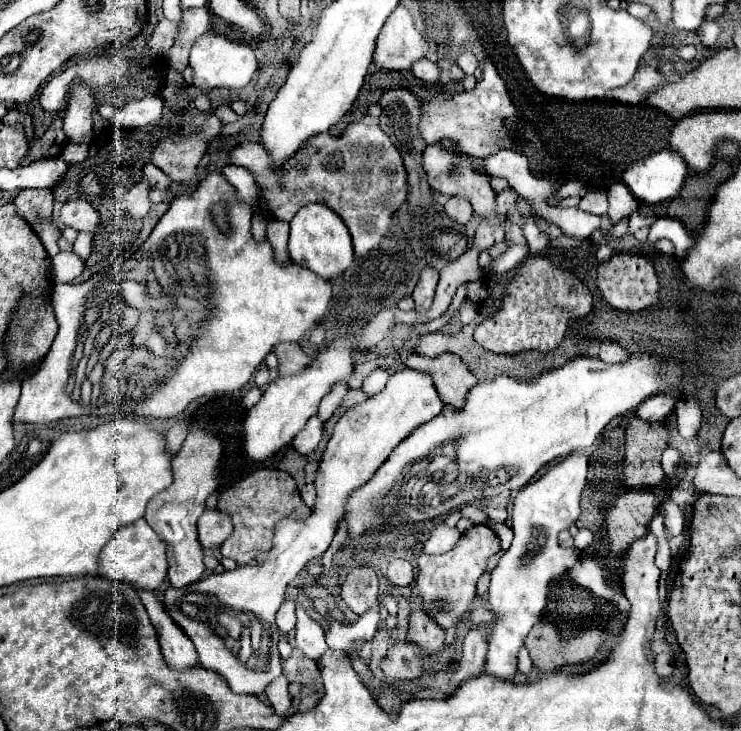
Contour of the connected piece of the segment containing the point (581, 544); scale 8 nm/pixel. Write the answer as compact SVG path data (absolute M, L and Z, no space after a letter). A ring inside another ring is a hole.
M579 529L574 536L574 548L578 548L578 550L588 548L592 542L594 542L594 534L588 529Z

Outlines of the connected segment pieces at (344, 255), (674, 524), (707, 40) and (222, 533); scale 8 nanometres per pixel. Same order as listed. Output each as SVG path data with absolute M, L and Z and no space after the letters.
M308 204L298 210L294 220L290 222L290 240L288 252L294 264L312 270L314 274L322 276L324 280L334 280L340 276L354 260L352 238L346 224L340 220L336 212L332 212L324 204Z
M664 500L660 506L660 514L664 516L664 526L672 536L678 536L684 532L684 512L674 500Z
M706 20L706 22L700 26L700 40L702 40L702 44L712 46L712 44L716 44L718 36L720 36L720 26L718 26L718 24Z
M204 510L198 518L198 540L204 548L222 544L232 534L232 516L224 510Z

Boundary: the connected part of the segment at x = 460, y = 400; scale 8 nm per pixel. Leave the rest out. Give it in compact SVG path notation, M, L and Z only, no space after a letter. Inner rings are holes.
M440 354L436 358L424 358L418 362L420 366L414 368L420 368L432 376L442 402L462 410L470 388L478 382L462 358L456 354Z

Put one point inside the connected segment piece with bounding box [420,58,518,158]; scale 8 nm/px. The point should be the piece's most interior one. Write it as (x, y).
(475, 121)

